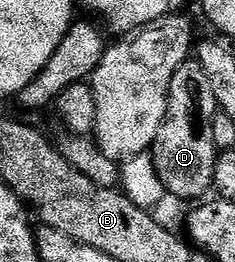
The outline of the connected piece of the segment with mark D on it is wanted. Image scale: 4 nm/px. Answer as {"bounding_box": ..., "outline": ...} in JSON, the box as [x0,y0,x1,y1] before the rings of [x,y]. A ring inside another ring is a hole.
{"bounding_box":[150,57,218,201],"outline":[[[189,57],[182,65],[178,65],[178,73],[174,73],[174,78],[170,81],[166,117],[150,148],[154,169],[169,196],[177,195],[180,199],[200,201],[212,191],[218,154],[214,145],[216,114],[218,108],[214,101],[214,89],[202,70],[202,65],[195,57]]]}

